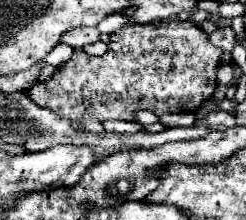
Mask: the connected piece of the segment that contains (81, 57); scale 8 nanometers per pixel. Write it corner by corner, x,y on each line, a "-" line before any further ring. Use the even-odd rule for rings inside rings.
170,16
160,28
134,24
114,32
104,56
74,52
50,80
38,80
30,90
24,90
24,94
40,108
70,118
76,132
86,132
84,116
96,116
98,122
134,122
140,110
150,110
156,116
194,112
214,96
220,54
222,50
216,48
194,22
182,22
178,16

